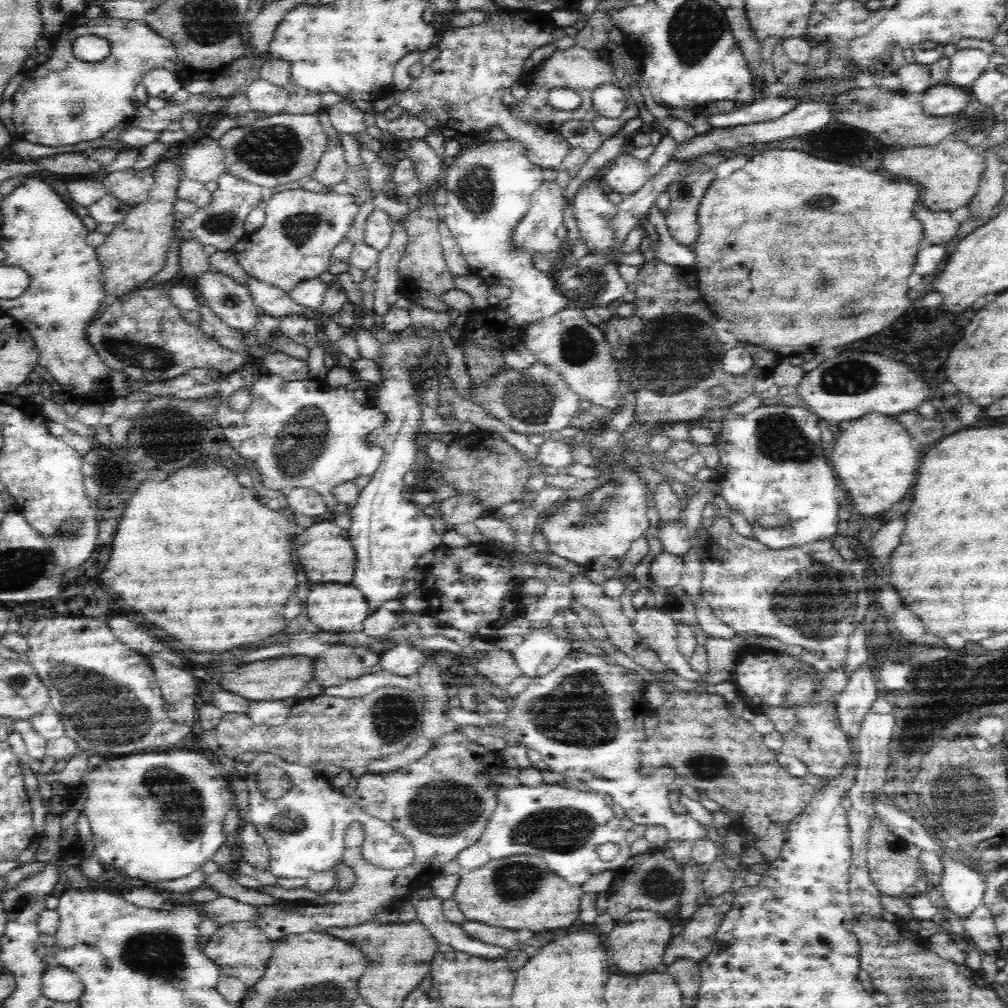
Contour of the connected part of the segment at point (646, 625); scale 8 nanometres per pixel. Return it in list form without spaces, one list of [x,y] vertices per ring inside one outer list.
[[[656,607],[637,609],[632,620],[632,627],[636,635],[654,651],[658,658],[680,677],[697,682],[699,676],[692,670],[689,662],[678,651],[676,637],[678,636],[677,623]]]

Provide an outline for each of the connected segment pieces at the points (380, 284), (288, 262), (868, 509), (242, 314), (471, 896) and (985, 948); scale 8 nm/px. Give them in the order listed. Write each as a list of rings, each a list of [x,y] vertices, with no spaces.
[[[395,224],[388,248],[379,252],[377,275],[374,278],[373,310],[384,317],[400,297],[398,267],[406,250],[409,238],[400,224]]]
[[[294,188],[274,193],[262,210],[264,220],[260,228],[246,232],[229,252],[249,277],[289,294],[297,284],[329,272],[332,251],[346,240],[365,201],[362,191],[326,194]]]
[[[867,414],[850,422],[850,428],[836,438],[832,450],[832,469],[852,502],[862,514],[878,514],[906,498],[914,484],[920,454],[912,448],[912,438],[898,419],[880,414]]]
[[[206,271],[196,283],[196,293],[204,298],[204,304],[214,311],[222,323],[243,334],[254,330],[261,311],[246,287],[218,271]]]
[[[516,855],[501,860],[490,860],[484,867],[460,875],[453,898],[468,920],[478,921],[490,926],[502,928],[528,928],[532,932],[546,932],[556,928],[568,928],[579,916],[582,888],[576,884],[568,884],[560,876],[548,869],[547,863],[536,855]]]
[[[983,901],[966,914],[963,924],[967,940],[976,950],[981,954],[998,955],[1001,943],[994,929],[992,913]]]

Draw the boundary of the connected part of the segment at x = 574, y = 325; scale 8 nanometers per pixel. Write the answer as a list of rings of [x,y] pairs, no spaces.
[[[565,308],[556,312],[553,316],[544,318],[532,324],[528,328],[527,335],[523,340],[524,346],[535,357],[536,362],[541,362],[548,369],[560,374],[569,390],[578,396],[580,401],[586,401],[596,406],[603,406],[610,412],[615,412],[621,404],[618,402],[620,386],[622,384],[619,368],[617,367],[612,348],[608,345],[601,326],[591,324],[585,316],[583,309]]]

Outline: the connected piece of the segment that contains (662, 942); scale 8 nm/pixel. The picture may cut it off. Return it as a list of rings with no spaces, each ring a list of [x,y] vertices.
[[[632,911],[623,916],[606,936],[606,948],[620,973],[641,975],[652,972],[658,964],[662,964],[664,952],[672,938],[672,929],[665,915],[652,911]]]

